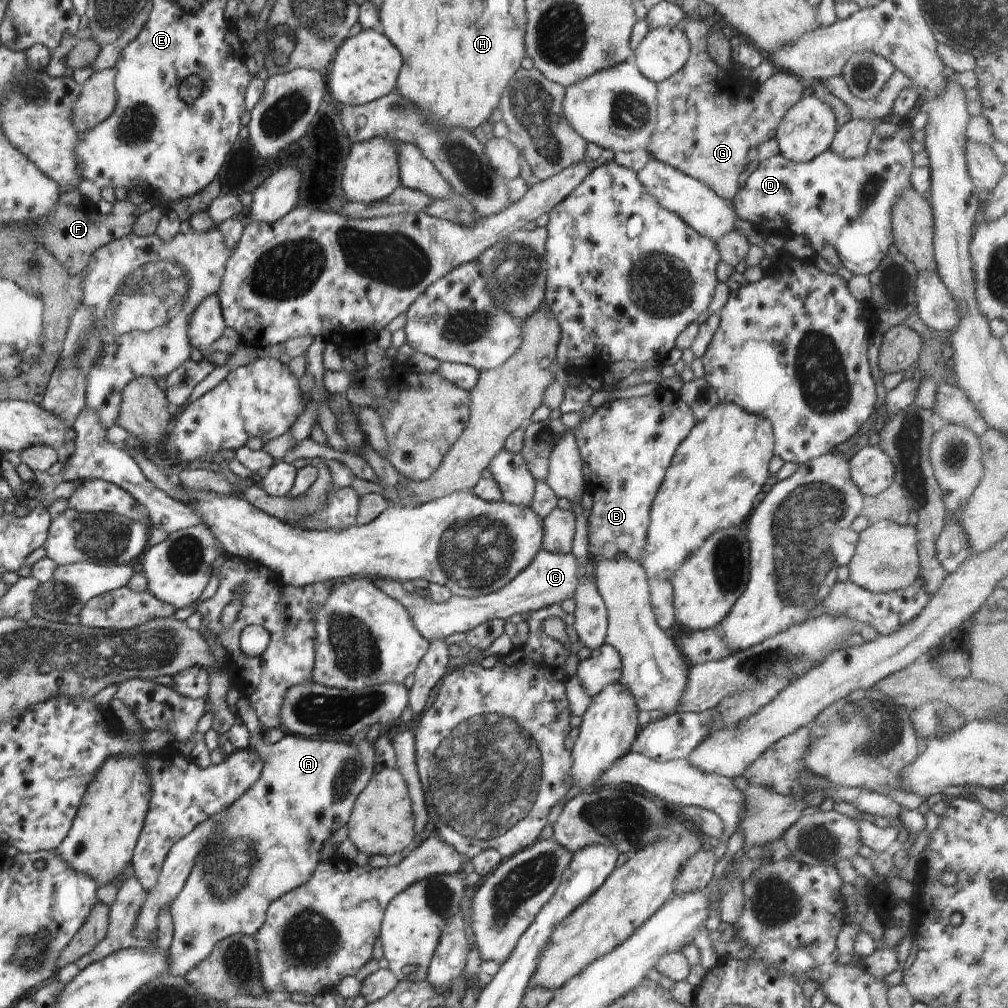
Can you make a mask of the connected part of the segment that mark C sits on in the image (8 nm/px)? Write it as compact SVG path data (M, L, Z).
M541 549L534 561L521 574L518 574L509 584L500 590L490 592L484 596L467 598L452 595L445 602L433 602L431 599L422 598L416 593L407 592L402 586L402 581L389 581L384 584L388 596L400 602L414 626L426 641L440 638L444 640L453 634L466 633L480 624L493 619L508 620L514 614L530 614L540 608L561 604L567 598L573 598L580 576L595 576L594 563L586 566L577 566L576 558L570 554L552 554Z

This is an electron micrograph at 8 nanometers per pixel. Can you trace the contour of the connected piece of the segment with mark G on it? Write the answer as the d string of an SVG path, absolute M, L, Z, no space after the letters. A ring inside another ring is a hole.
M686 18L681 29L688 38L690 56L681 70L656 84L658 124L654 128L654 134L650 136L647 152L653 159L708 184L720 198L733 200L741 190L743 178L751 167L748 162L750 149L758 148L764 140L774 136L784 114L801 100L806 83L796 74L781 69L776 70L764 84L747 82L739 74L738 67L722 70L710 60L707 52L709 26L706 23Z

